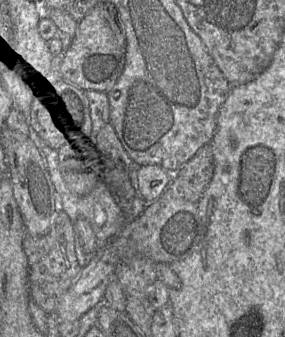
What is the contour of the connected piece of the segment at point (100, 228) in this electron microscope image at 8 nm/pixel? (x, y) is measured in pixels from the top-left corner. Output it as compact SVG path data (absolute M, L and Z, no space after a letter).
M29 126L29 134L27 136L38 149L48 170L51 182L55 192L61 199L61 210L74 222L78 217L83 217L90 223L93 233L100 243L105 245L127 222L124 218L122 209L110 196L106 186L99 179L93 189L84 196L77 196L70 192L64 183L58 167L58 150L49 147Z

